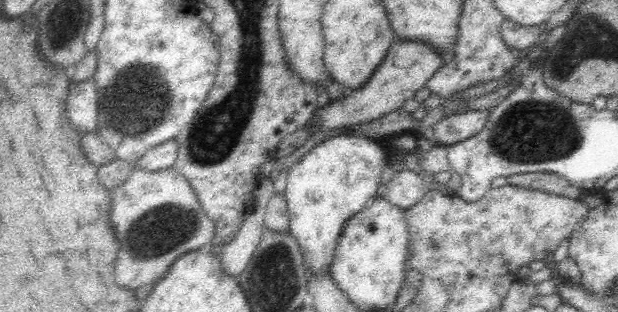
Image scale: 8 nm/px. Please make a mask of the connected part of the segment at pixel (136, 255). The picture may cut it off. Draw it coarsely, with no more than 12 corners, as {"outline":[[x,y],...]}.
{"outline":[[173,167],[111,192],[120,287],[162,279],[214,222]]}

